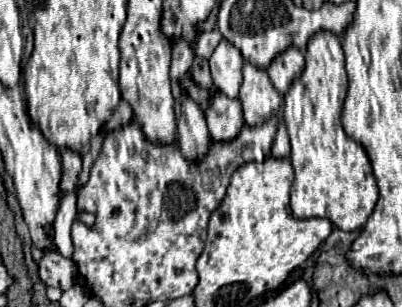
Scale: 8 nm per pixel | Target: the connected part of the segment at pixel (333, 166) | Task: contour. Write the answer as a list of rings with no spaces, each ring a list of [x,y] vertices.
[[[323,31],[315,35],[315,39],[311,39],[311,43],[307,45],[305,69],[301,77],[293,83],[293,87],[285,93],[283,121],[287,125],[291,141],[289,161],[295,169],[295,181],[291,189],[291,211],[295,219],[325,217],[341,231],[357,231],[365,225],[365,221],[373,213],[379,193],[365,149],[353,139],[349,139],[341,127],[341,109],[345,95],[347,95],[347,71],[341,41],[337,35],[327,35],[327,31]]]

